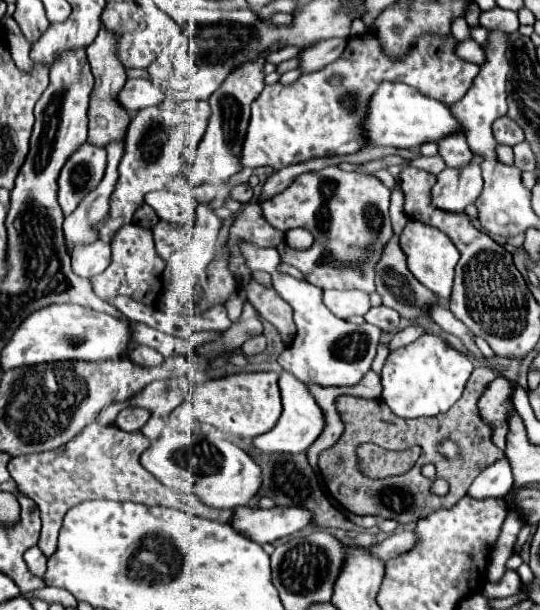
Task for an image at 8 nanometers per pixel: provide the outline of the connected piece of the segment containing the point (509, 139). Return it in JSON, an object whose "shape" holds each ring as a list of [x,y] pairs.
{"shape":[[[501,116],[493,122],[493,136],[497,144],[507,144],[513,146],[523,140],[523,132],[517,122],[513,122],[509,116]]]}

